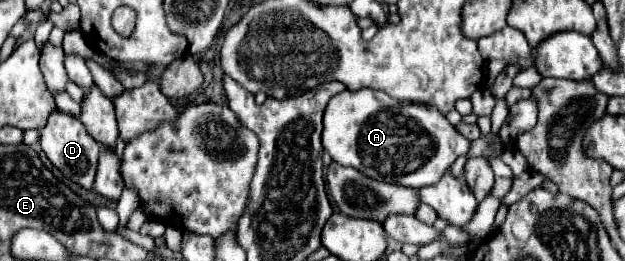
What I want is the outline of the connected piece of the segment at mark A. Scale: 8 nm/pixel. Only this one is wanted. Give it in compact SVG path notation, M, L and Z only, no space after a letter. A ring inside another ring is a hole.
M345 89L341 95L335 95L327 103L323 125L325 125L323 147L333 161L337 161L339 165L355 167L357 171L361 171L371 179L395 183L411 189L421 189L437 183L455 163L455 159L465 155L469 149L469 139L461 137L459 131L455 131L455 127L447 121L443 113L439 113L437 107L419 105L419 103L401 103L385 95L383 91L375 91L375 89L361 89L361 91Z

